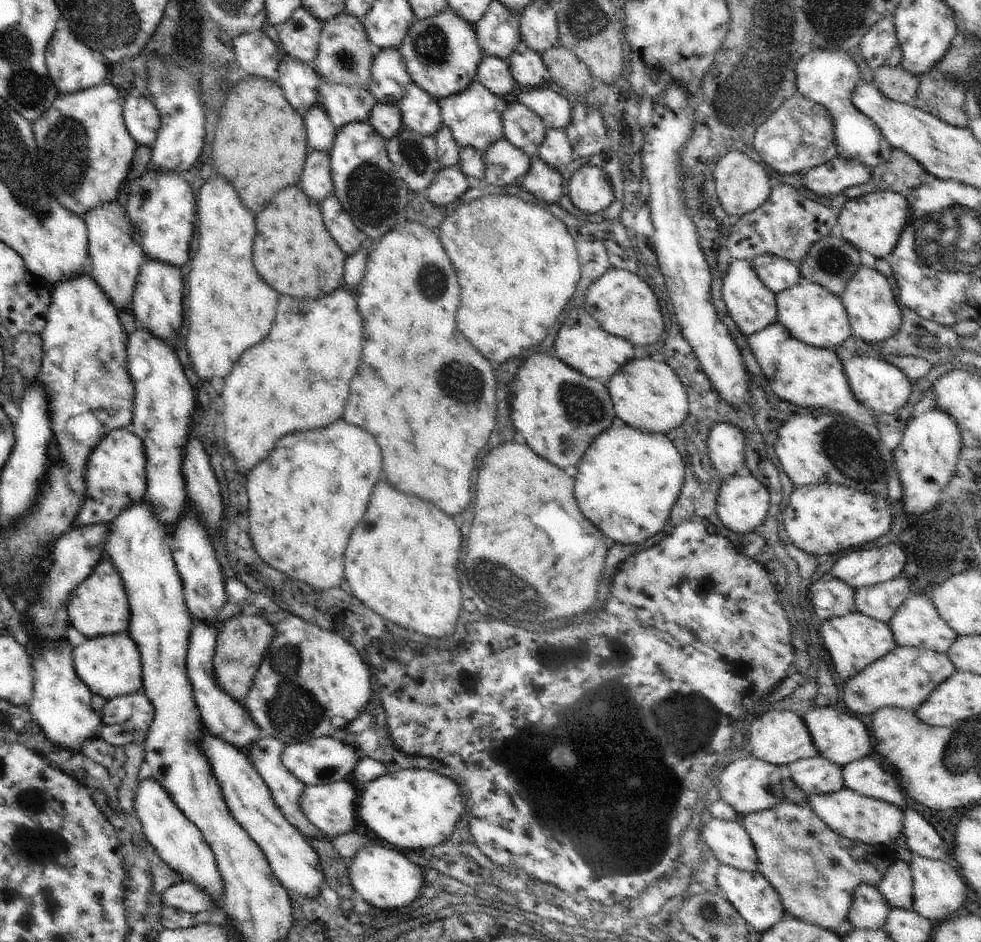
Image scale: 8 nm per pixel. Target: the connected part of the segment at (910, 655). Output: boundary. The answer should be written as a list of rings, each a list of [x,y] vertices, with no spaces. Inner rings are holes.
[[[898,645],[890,654],[882,656],[846,681],[842,698],[854,714],[864,716],[870,716],[886,707],[907,708],[916,712],[930,694],[956,671],[957,668],[947,654]]]

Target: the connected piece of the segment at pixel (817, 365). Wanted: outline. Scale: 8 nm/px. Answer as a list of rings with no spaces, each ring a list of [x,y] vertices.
[[[778,322],[770,324],[758,334],[747,336],[747,340],[766,380],[770,382],[770,388],[780,398],[800,406],[828,408],[832,413],[852,415],[854,412],[860,412],[866,416],[876,416],[854,398],[848,384],[848,377],[844,372],[843,362],[840,361],[835,350],[808,346],[794,338],[788,329]]]

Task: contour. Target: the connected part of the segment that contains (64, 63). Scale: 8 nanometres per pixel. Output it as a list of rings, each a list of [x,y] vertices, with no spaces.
[[[56,29],[52,40],[48,42],[45,59],[50,80],[56,86],[59,95],[74,94],[74,92],[98,86],[98,84],[102,84],[106,80],[106,74],[108,74],[108,66],[102,62],[98,62],[88,46],[82,44],[82,42],[78,42],[72,36],[71,30]]]

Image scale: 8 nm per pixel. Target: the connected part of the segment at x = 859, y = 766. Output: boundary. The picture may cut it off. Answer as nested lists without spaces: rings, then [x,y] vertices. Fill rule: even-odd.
[[[873,754],[842,766],[842,776],[846,787],[864,796],[884,800],[897,807],[906,805],[905,792],[896,778],[876,762]]]

